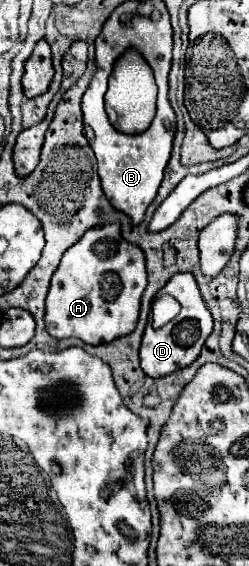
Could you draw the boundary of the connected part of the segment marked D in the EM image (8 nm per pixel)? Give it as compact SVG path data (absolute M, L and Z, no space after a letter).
M190 272L174 274L168 280L168 284L164 288L160 288L158 294L172 294L180 302L182 310L176 318L172 318L162 328L152 328L152 324L146 326L142 346L140 346L140 366L152 378L162 378L180 368L190 366L198 358L198 354L200 354L206 338L212 334L212 326L214 326L214 318L212 318L210 310L206 308L202 296L200 296L200 288Z

